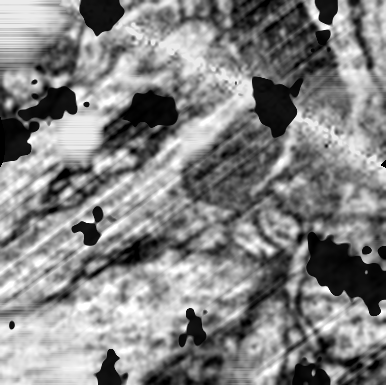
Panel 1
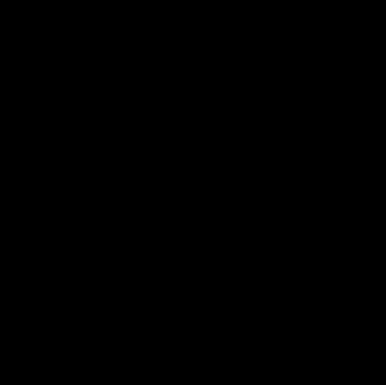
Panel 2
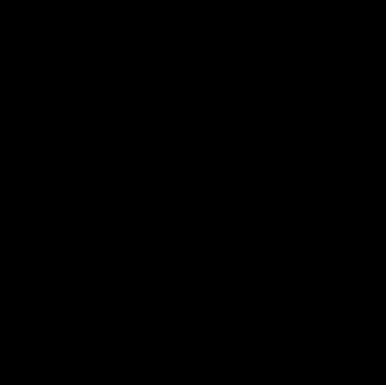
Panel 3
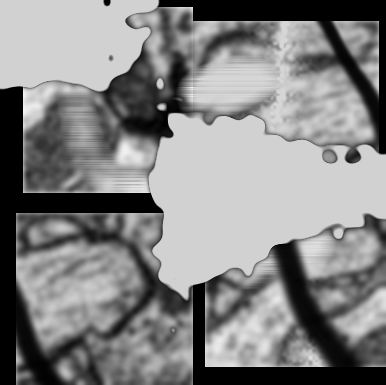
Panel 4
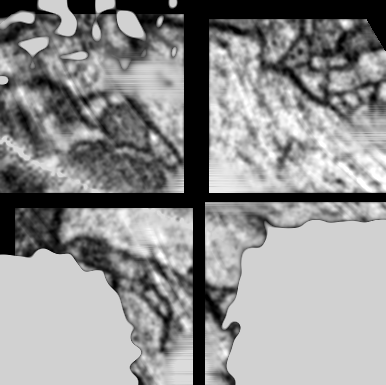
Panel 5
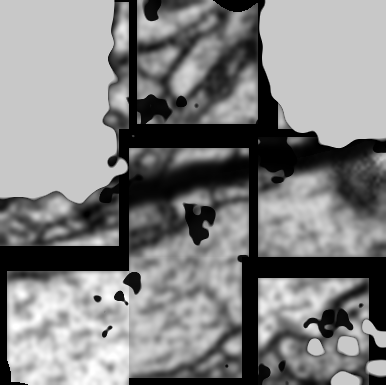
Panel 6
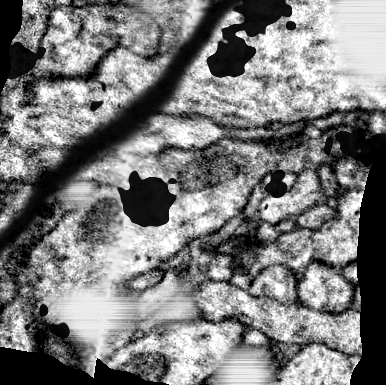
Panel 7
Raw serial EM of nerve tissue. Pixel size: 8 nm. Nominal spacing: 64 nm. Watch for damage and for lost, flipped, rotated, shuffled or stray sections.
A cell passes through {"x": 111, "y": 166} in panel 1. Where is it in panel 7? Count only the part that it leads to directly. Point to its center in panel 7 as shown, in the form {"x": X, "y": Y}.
{"x": 305, "y": 193}

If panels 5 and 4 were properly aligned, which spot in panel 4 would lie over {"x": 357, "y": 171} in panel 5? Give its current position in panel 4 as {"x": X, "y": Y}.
{"x": 333, "y": 131}

